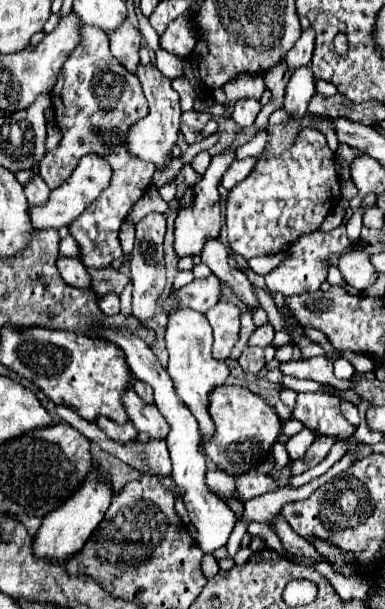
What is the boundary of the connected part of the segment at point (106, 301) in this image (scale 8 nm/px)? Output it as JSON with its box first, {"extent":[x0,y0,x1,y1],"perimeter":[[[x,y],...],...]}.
{"extent":[98,292,120,316],"perimeter":[[[108,292],[106,296],[102,296],[100,302],[98,302],[98,306],[100,306],[100,310],[102,310],[104,316],[114,316],[114,314],[120,312],[120,300],[118,300],[116,292]]]}

